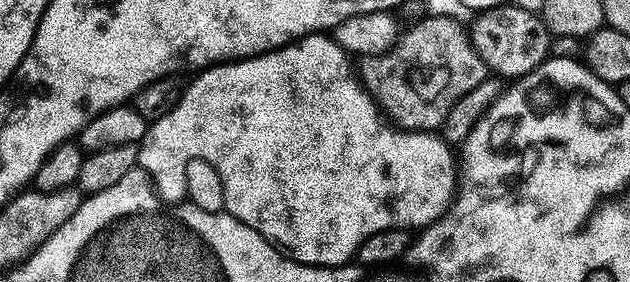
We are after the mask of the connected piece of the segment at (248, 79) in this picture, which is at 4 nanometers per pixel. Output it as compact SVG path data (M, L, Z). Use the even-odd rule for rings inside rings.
M315 32L312 34L305 34L303 38L295 38L294 41L289 42L287 46L281 46L278 50L270 50L267 54L255 54L252 58L239 58L233 62L219 62L213 66L205 67L201 72L195 76L191 82L185 83L182 94L178 98L178 103L171 108L168 112L164 112L164 116L153 119L147 125L146 134L141 142L137 143L138 148L138 161L137 165L142 167L151 175L158 192L166 196L169 190L181 191L183 189L184 168L193 158L206 160L216 168L219 173L220 180L223 181L223 194L225 207L224 210L227 214L232 215L236 220L240 220L244 224L248 224L252 228L256 228L260 232L260 236L264 236L269 242L273 242L275 246L281 248L289 257L294 258L297 262L303 262L309 266L344 266L351 261L350 258L354 253L363 249L364 243L368 236L372 236L376 232L384 232L385 230L408 230L413 231L415 228L421 228L434 222L435 219L441 217L443 211L450 205L452 199L456 194L456 154L452 151L451 143L444 141L444 139L434 132L423 132L421 130L404 130L391 124L380 113L378 106L370 99L370 93L363 89L361 81L352 73L352 62L350 66L351 55L342 50L340 44L334 42L333 37L326 32Z

